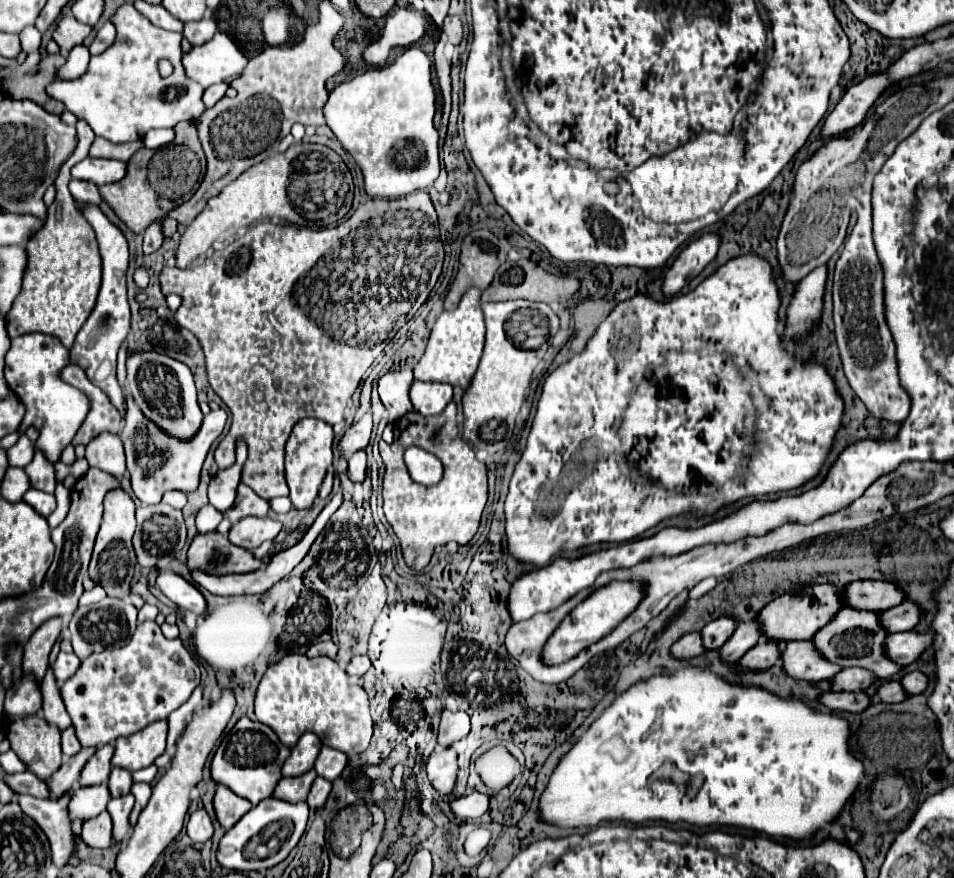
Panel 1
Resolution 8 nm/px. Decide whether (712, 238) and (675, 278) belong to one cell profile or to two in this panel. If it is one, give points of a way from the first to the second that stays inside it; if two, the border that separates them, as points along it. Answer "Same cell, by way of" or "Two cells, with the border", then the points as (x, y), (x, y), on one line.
Same cell, by way of (689, 254)

